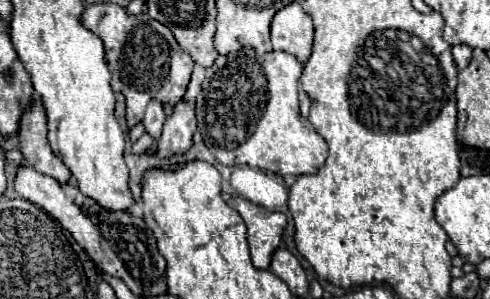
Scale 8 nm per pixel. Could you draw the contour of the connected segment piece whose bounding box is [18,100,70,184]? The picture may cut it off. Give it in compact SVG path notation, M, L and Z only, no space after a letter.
M32 100L32 104L22 114L18 140L20 140L20 152L28 162L28 166L56 178L60 184L68 182L70 170L64 166L60 158L52 156L46 138L46 112L40 100Z

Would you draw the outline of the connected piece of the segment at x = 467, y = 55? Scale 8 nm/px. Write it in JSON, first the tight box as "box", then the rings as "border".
{"box":[452,44,472,70],"border":[[[460,44],[460,46],[452,46],[452,58],[458,66],[458,70],[464,70],[472,58],[472,48],[468,48],[466,44]]]}

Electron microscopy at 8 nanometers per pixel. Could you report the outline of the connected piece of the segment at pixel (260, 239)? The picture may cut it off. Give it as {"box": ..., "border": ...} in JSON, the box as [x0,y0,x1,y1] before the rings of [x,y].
{"box":[228,196,286,268],"border":[[[232,196],[228,204],[240,212],[248,228],[248,244],[252,262],[256,268],[268,268],[274,250],[280,244],[286,216],[282,212],[270,212],[242,196]]]}

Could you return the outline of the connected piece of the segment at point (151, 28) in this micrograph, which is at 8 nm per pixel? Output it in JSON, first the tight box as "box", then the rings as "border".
{"box":[82,4,194,128],"border":[[[86,4],[82,20],[84,26],[98,34],[104,42],[108,66],[112,70],[112,88],[114,92],[122,92],[126,96],[128,128],[142,122],[146,104],[152,98],[160,100],[162,104],[170,102],[172,106],[182,100],[194,62],[188,52],[180,50],[174,34],[164,24],[152,20],[146,12],[130,16],[122,6],[116,4]]]}

